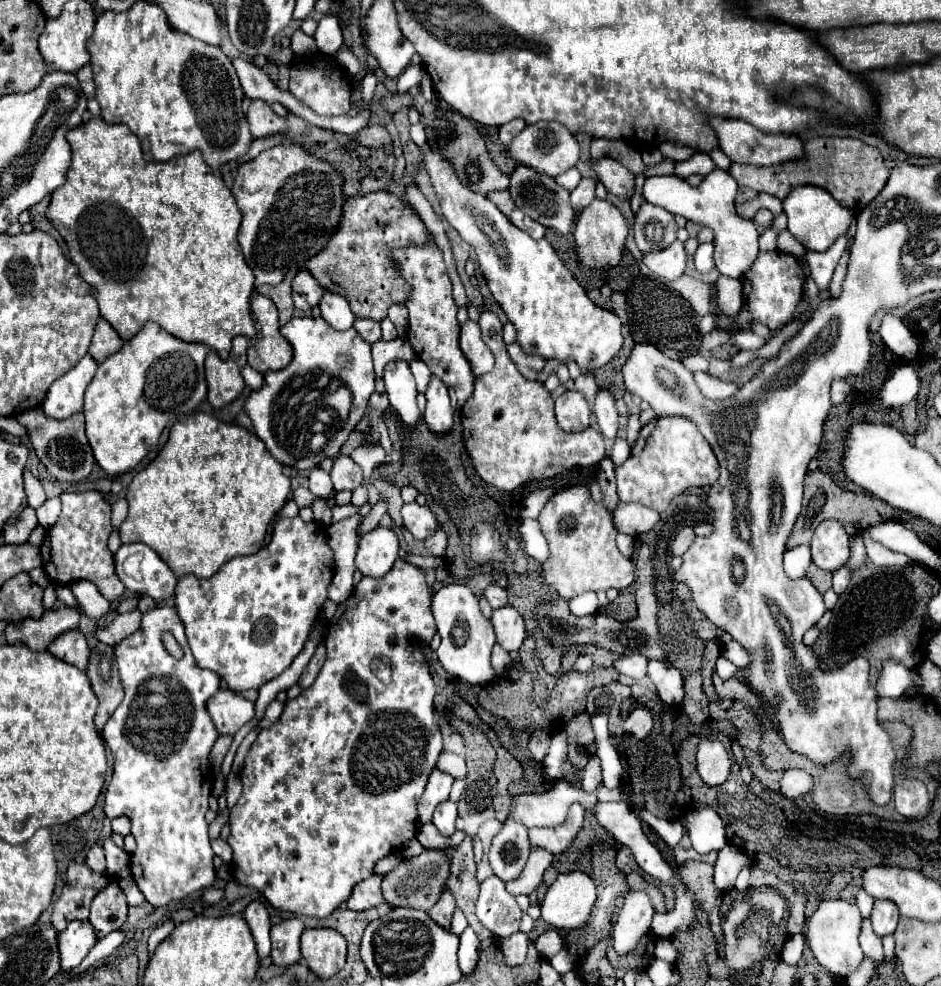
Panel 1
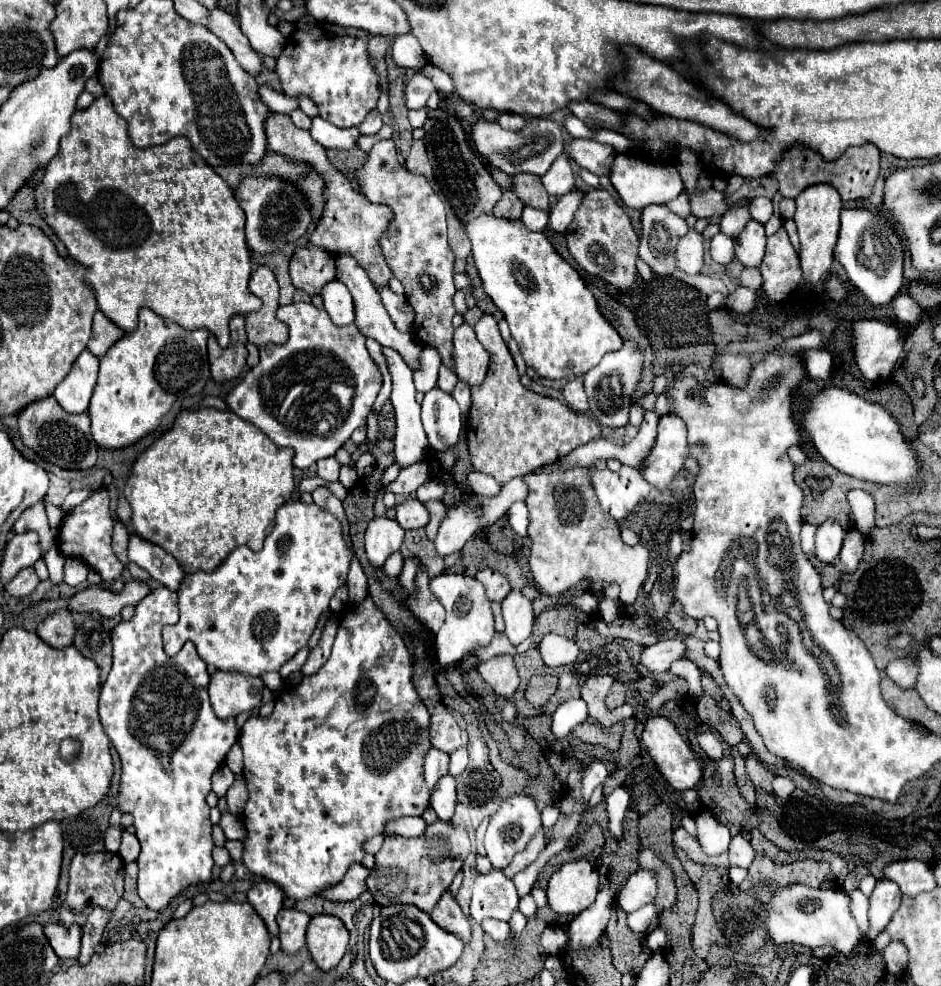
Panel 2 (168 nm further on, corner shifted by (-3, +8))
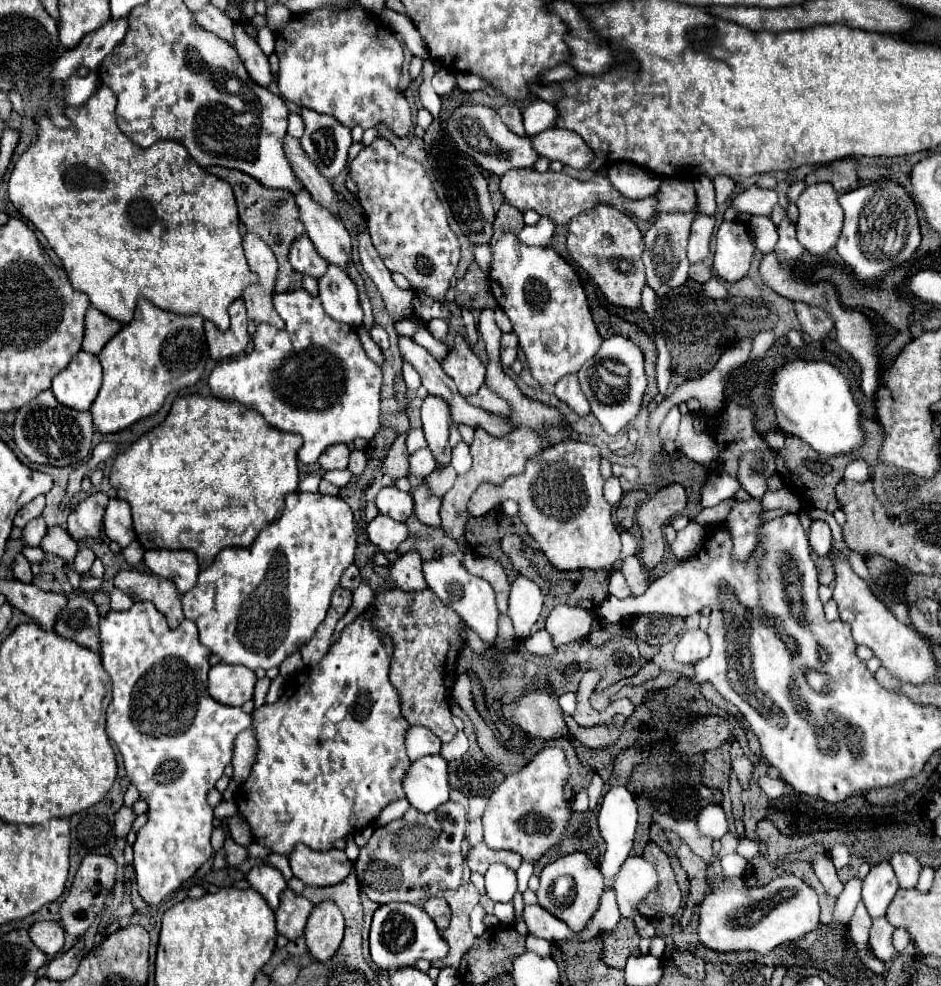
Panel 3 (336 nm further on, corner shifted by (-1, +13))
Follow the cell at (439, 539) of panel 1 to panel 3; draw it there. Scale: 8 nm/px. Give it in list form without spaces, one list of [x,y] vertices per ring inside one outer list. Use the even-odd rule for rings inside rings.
[[[421,485],[417,491],[413,491],[413,501],[415,501],[415,515],[417,519],[427,525],[427,527],[441,527],[439,521],[439,507],[441,507],[441,499],[435,497],[425,485]]]

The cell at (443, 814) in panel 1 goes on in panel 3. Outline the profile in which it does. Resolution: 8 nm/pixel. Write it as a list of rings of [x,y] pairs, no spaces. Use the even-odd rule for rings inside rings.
[[[429,755],[411,763],[409,773],[403,781],[407,801],[429,813],[435,807],[449,801],[449,783],[447,783],[447,761],[441,755]]]

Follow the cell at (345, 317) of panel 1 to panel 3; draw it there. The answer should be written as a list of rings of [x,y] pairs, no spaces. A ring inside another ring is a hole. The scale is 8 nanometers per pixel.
[[[329,265],[327,273],[319,279],[319,299],[331,319],[351,327],[361,327],[363,309],[357,285],[339,267]]]

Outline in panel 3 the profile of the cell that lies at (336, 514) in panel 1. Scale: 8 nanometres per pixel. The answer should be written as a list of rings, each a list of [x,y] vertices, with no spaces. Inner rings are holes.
[[[325,471],[323,475],[321,475],[321,479],[325,479],[325,481],[331,481],[333,485],[337,485],[337,487],[343,487],[349,479],[351,479],[351,471]]]

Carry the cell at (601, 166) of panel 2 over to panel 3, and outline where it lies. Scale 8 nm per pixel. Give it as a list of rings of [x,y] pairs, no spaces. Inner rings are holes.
[[[559,127],[535,135],[533,147],[535,151],[539,151],[539,155],[549,157],[551,161],[561,161],[563,165],[569,165],[573,169],[589,169],[595,161],[595,151],[591,151],[579,135]]]

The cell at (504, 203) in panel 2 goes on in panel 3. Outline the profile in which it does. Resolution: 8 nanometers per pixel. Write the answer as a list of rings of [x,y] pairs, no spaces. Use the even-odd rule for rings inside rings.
[[[503,203],[495,215],[495,221],[493,221],[493,229],[495,233],[503,233],[503,231],[521,231],[523,227],[523,215],[519,209],[511,207],[509,203]]]

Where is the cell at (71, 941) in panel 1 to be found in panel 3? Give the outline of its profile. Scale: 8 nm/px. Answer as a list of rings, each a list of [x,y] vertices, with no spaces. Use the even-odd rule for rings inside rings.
[[[37,921],[35,925],[31,925],[29,935],[33,939],[33,943],[45,951],[49,957],[55,957],[65,943],[65,931],[59,923],[53,921]]]

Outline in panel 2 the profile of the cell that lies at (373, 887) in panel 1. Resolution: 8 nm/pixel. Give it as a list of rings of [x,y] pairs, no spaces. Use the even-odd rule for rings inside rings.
[[[351,864],[341,884],[333,884],[321,892],[327,900],[355,900],[361,892],[365,892],[365,876],[369,870],[361,864]]]

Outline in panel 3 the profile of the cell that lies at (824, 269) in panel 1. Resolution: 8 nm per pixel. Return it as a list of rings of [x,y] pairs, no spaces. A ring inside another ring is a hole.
[[[877,181],[853,189],[839,197],[839,205],[843,207],[845,223],[835,249],[859,283],[879,281],[891,269],[907,263],[917,251],[921,233],[915,203],[897,183]]]

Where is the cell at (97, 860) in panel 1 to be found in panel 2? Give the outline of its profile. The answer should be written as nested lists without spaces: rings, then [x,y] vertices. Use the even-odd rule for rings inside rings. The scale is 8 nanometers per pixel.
[[[109,826],[105,834],[105,850],[115,854],[121,846],[121,834],[123,834],[123,826]]]

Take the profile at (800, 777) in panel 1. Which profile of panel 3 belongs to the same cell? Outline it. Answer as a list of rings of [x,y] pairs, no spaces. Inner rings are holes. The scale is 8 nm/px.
[[[765,775],[765,777],[761,777],[761,779],[759,779],[759,785],[761,785],[763,793],[765,793],[769,799],[777,799],[777,797],[781,797],[781,795],[785,793],[783,779],[775,779],[775,777]]]

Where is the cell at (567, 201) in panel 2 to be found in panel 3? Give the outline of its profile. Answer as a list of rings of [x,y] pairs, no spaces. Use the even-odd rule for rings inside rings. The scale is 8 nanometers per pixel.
[[[545,215],[545,217],[539,219],[537,225],[531,225],[531,227],[525,225],[525,227],[519,231],[519,239],[521,239],[523,243],[527,243],[527,245],[545,247],[545,245],[549,243],[549,239],[551,239],[551,235],[553,235],[555,229],[557,229],[555,221],[553,221],[549,215]]]

